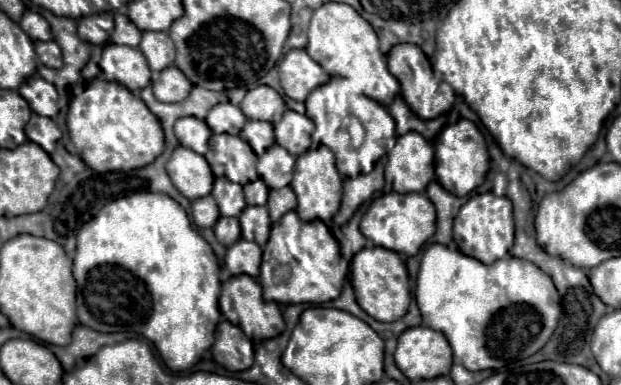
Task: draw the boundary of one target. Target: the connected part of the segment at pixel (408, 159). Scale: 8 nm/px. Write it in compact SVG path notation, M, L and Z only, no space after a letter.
M419 132L399 136L387 156L385 180L399 194L425 192L427 184L435 179L434 147Z

